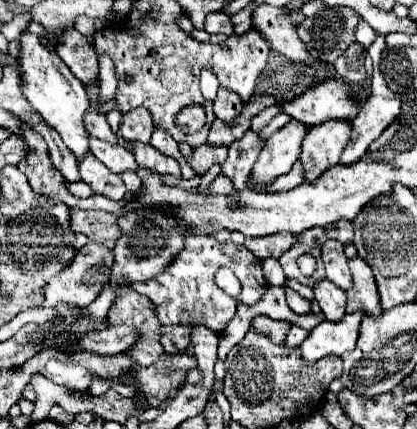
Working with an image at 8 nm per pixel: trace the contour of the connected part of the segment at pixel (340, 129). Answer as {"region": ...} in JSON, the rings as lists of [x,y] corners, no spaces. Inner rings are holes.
{"region":[[[329,120],[313,126],[301,144],[301,164],[307,182],[313,182],[327,168],[339,164],[339,154],[351,138],[351,124],[345,120]]]}

